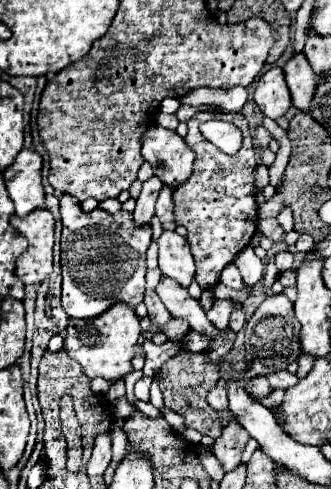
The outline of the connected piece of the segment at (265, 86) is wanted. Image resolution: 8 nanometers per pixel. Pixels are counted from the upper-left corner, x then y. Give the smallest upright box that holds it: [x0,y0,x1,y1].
[254,66,292,120]

